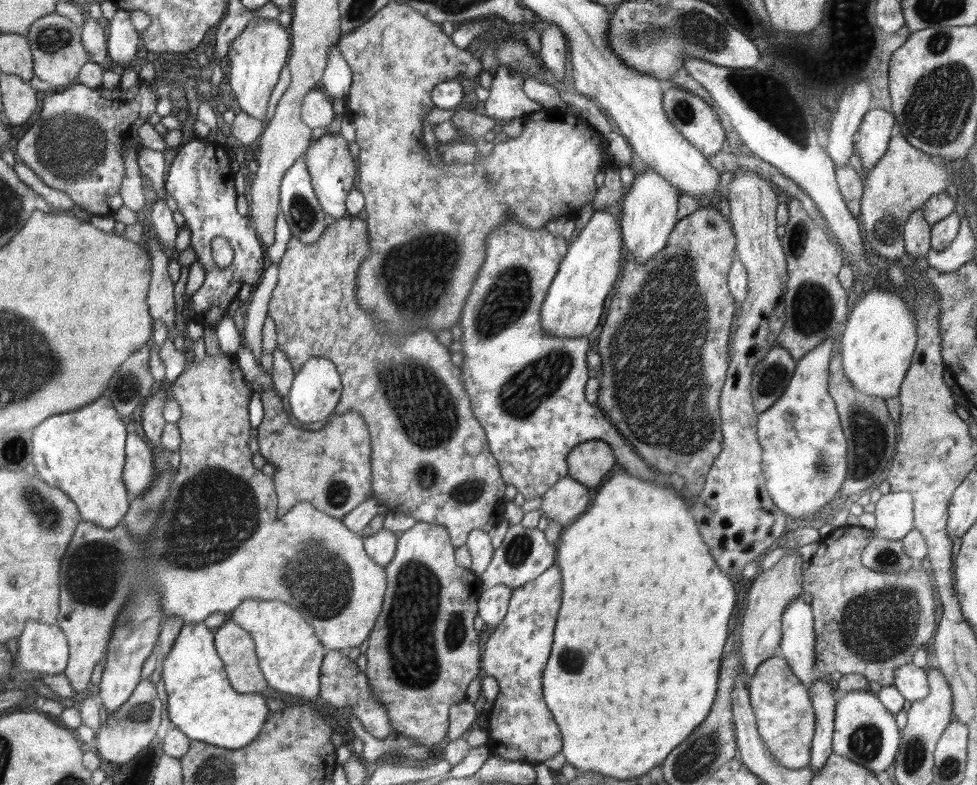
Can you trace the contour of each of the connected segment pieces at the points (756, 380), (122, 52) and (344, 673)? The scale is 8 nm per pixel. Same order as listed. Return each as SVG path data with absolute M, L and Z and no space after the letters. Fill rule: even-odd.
M772 347L752 373L752 406L759 415L768 410L785 391L797 362L781 347Z
M119 8L110 22L110 35L107 40L109 61L126 66L138 52L140 33L130 22L129 11Z
M327 651L321 664L320 698L326 700L328 704L332 704L334 708L338 708L344 718L348 718L351 714L356 716L356 718L362 722L362 726L372 734L374 738L382 740L394 732L388 720L388 713L385 712L384 705L375 697L373 690L374 688L369 685L365 672L360 672L355 661L348 659L346 651Z

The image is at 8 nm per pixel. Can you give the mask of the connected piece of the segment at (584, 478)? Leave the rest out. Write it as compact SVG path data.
M588 441L574 446L567 456L568 475L588 488L594 488L602 482L602 476L614 464L616 457L607 442Z

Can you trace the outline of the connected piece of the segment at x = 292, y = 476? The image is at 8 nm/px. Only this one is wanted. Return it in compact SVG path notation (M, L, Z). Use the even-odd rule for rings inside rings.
M268 389L261 392L261 401L263 404L264 416L260 427L256 428L258 435L255 439L259 444L259 453L264 456L268 464L274 464L276 470L273 476L275 484L275 493L277 494L277 513L282 515L286 514L296 503L306 500L322 512L329 514L332 518L343 519L353 508L356 508L359 504L362 504L366 500L366 496L370 494L372 490L372 473L371 473L371 442L370 435L364 419L360 417L357 412L347 412L346 414L335 414L335 412L328 418L329 422L320 431L314 432L310 430L297 429L296 426L292 426L286 419L286 413L282 408L281 397L279 397L274 391Z

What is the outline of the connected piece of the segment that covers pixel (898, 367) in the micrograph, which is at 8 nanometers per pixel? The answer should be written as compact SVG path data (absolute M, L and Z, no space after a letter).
M882 288L866 291L853 303L842 331L842 364L848 380L869 397L886 400L899 394L917 345L916 322L900 296Z

